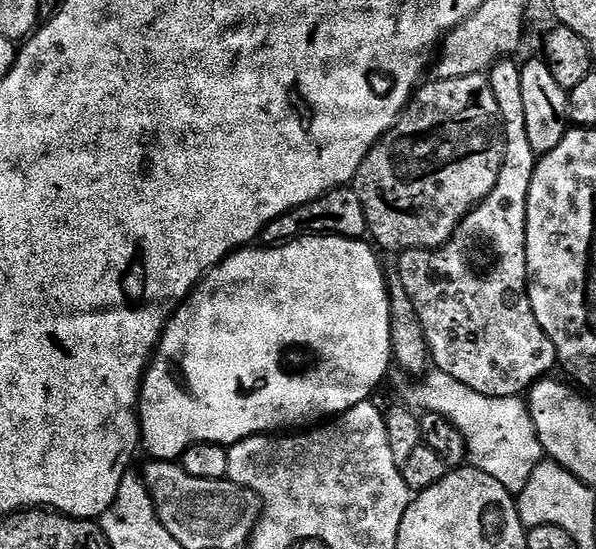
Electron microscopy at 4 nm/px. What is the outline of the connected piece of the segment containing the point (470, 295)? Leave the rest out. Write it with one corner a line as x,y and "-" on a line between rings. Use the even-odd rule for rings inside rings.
505,57
495,63
488,71
488,78
496,93
496,103
500,105
502,128
506,134
506,160
502,162
502,168
492,193
488,193
488,197
484,197
482,203
473,207
462,218
462,224
454,230
453,237
442,247
433,247
430,251
428,249
404,251
396,259
400,269
400,278
404,280
404,286
406,286
408,294
412,296
412,305
416,305
416,314
420,317
420,325
424,325
424,337
428,341
433,366
439,371
448,373
448,377
456,377
456,381
468,385
468,389
472,389
484,397
500,397
501,399
512,399
529,392
538,380
547,378
553,372
550,370
559,366
556,345
552,345
548,333
544,333
540,321
536,321
536,313
532,313
530,308
530,298
526,288
526,210
528,209
528,189
532,185
532,173
534,172
536,156
532,144
528,141
528,125
524,125
524,93
520,90
522,69
517,62
514,64
514,61
513,58

